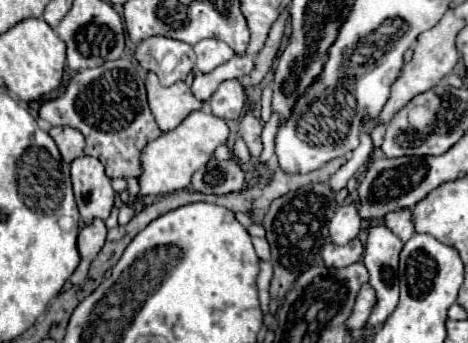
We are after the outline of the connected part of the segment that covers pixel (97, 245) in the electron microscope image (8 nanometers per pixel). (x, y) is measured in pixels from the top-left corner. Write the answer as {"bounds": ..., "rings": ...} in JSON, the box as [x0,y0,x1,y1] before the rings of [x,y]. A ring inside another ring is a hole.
{"bounds":[71,219,107,285],"rings":[[[95,219],[91,225],[85,225],[79,231],[79,239],[77,239],[77,247],[79,247],[79,255],[81,255],[81,263],[75,269],[75,273],[71,275],[71,283],[73,285],[81,285],[87,279],[87,269],[89,263],[97,257],[97,253],[103,249],[105,245],[105,237],[107,237],[107,227],[101,219]]]}

